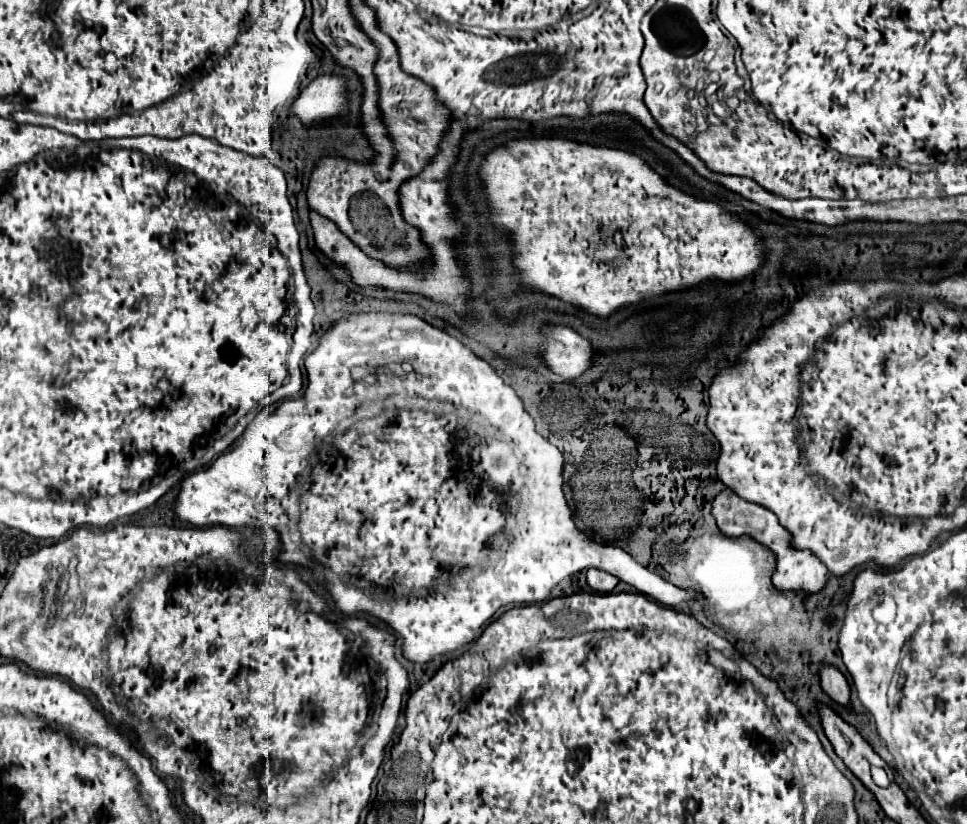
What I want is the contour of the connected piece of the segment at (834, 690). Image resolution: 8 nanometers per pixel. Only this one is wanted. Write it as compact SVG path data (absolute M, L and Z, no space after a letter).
M825 666L821 670L821 688L833 702L837 702L841 706L847 706L851 702L849 700L849 684L847 684L845 676L833 666Z

